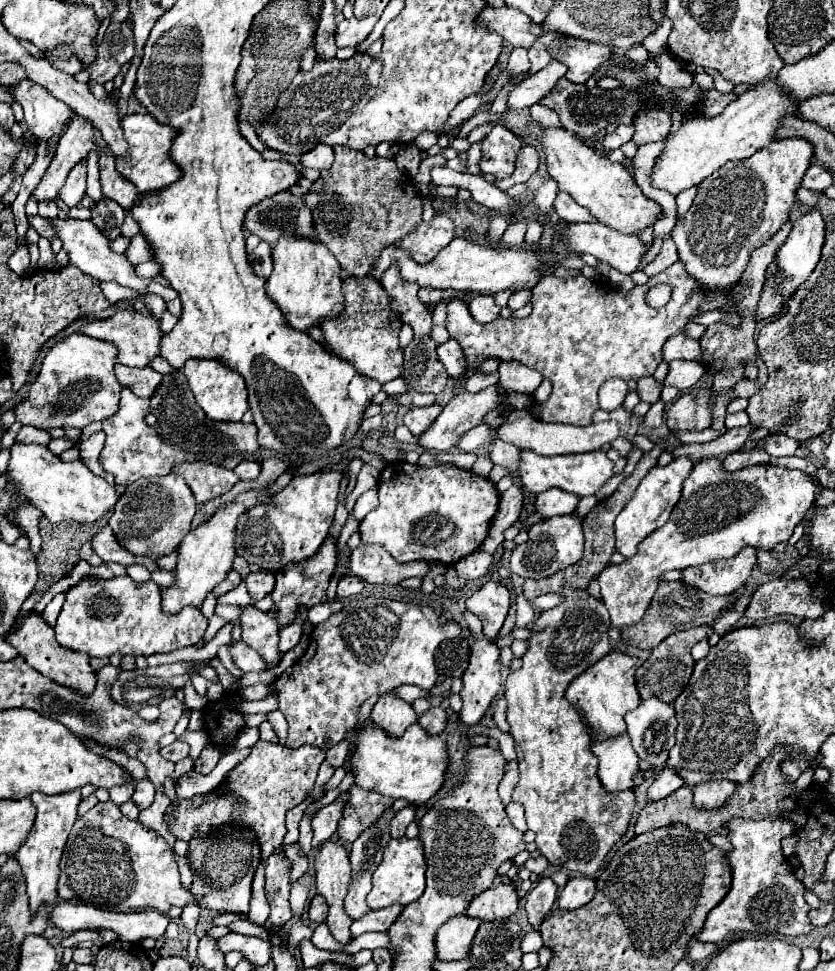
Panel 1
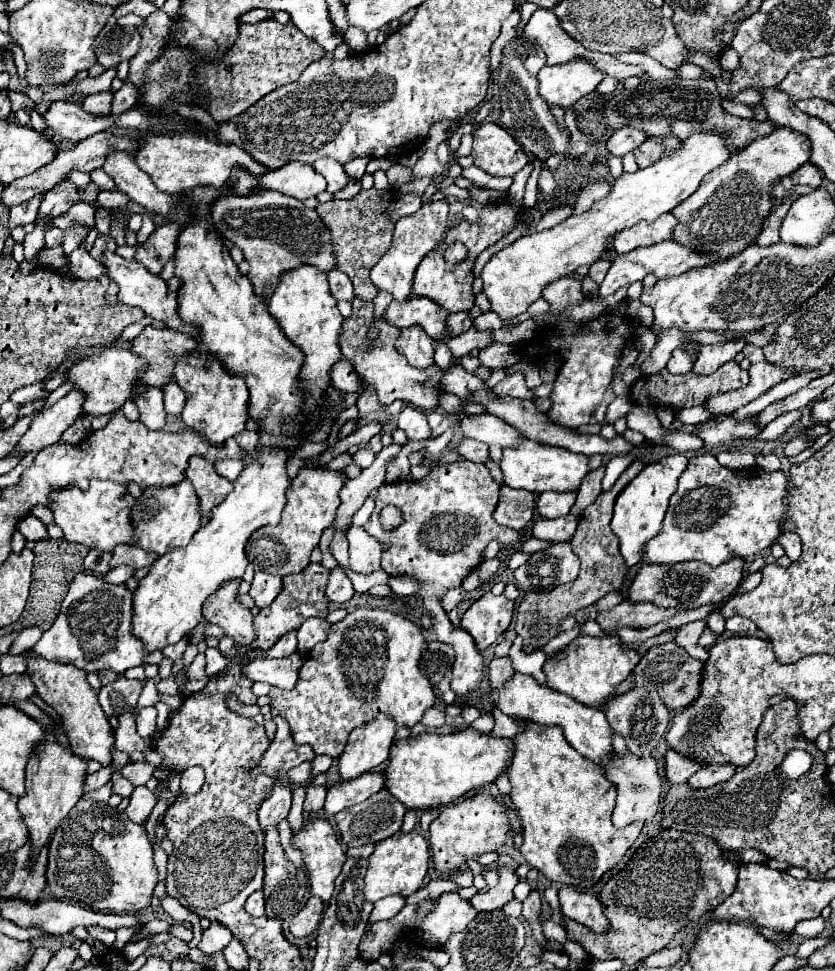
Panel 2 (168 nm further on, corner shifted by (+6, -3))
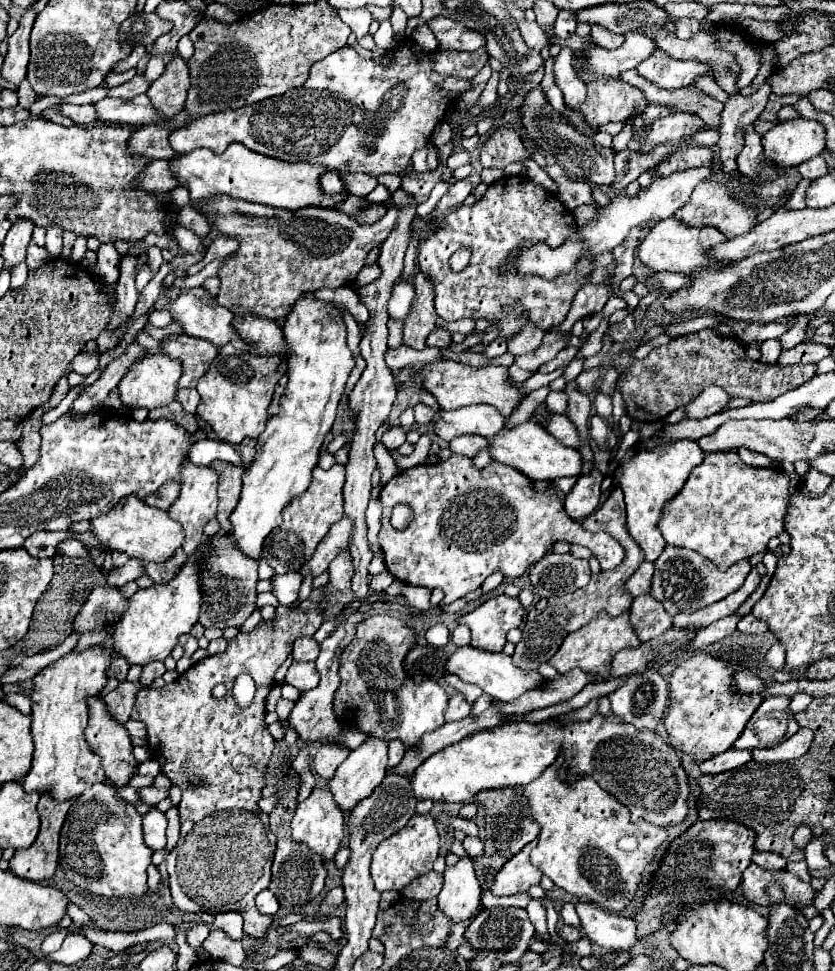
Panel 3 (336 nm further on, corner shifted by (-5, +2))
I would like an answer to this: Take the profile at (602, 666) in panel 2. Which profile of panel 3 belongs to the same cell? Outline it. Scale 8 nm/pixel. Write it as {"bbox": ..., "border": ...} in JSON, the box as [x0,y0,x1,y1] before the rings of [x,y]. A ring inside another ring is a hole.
{"bbox":[550,611,640,677],"border":[[[602,611],[594,619],[590,619],[586,625],[582,625],[578,631],[568,633],[568,637],[562,641],[560,649],[550,659],[550,665],[558,673],[566,673],[566,671],[572,671],[574,667],[580,667],[580,669],[586,669],[590,673],[598,673],[600,677],[604,677],[606,675],[606,665],[610,663],[610,657],[614,657],[614,653],[618,649],[634,647],[638,643],[640,643],[640,639],[638,639],[638,635],[634,633],[634,629],[630,625],[630,613],[628,611],[618,615],[618,617],[610,617]]]}

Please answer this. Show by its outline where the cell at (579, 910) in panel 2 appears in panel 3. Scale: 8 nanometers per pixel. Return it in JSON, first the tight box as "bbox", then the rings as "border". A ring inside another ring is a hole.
{"bbox":[576,901,636,953],"border":[[[586,901],[576,903],[584,935],[608,953],[628,953],[636,945],[636,923],[632,919],[606,913]]]}

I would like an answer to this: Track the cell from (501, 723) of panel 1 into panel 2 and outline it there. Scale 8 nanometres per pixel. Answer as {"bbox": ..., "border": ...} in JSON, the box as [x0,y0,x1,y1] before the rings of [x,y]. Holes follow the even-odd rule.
{"bbox":[489,656,515,690],"border":[[[509,656],[491,660],[491,664],[489,664],[489,680],[491,680],[493,690],[501,690],[513,678],[513,674],[515,674],[515,670],[511,666]]]}

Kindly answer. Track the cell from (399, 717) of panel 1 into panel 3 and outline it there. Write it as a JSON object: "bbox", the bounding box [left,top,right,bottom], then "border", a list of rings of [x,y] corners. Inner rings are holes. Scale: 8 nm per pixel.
{"bbox":[328,737,388,813],"border":[[[370,737],[366,743],[350,751],[350,755],[338,765],[334,777],[328,781],[328,787],[334,795],[334,801],[340,811],[348,813],[354,809],[354,805],[366,797],[372,795],[372,791],[382,783],[388,767],[388,745],[386,741],[378,741],[376,737]]]}

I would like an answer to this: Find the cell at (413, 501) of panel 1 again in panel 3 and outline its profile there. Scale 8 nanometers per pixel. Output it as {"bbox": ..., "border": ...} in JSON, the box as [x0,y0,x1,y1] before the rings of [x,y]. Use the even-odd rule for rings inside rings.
{"bbox":[378,455,624,605],"border":[[[452,455],[446,461],[438,463],[424,463],[400,471],[392,477],[380,491],[382,501],[382,529],[378,533],[380,549],[384,553],[386,569],[402,583],[420,585],[420,587],[440,587],[444,591],[444,601],[440,605],[448,605],[466,593],[478,589],[484,579],[496,571],[504,573],[506,577],[522,577],[526,569],[530,569],[536,561],[540,561],[546,551],[558,543],[576,543],[588,547],[596,559],[600,561],[602,569],[616,569],[624,559],[622,545],[610,537],[608,533],[590,533],[582,529],[580,523],[572,521],[562,505],[560,495],[552,489],[536,489],[534,481],[528,479],[522,471],[492,461],[484,469],[476,469],[472,459]],[[396,505],[408,505],[414,513],[412,523],[398,531],[390,525],[390,515]]]}

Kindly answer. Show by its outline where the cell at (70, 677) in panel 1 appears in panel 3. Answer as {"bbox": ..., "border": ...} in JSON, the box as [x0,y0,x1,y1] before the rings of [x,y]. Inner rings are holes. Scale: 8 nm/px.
{"bbox":[84,699,138,787],"border":[[[102,699],[90,701],[90,719],[84,729],[84,739],[90,745],[90,749],[96,755],[100,755],[100,765],[104,769],[108,785],[112,785],[112,787],[128,785],[128,781],[138,771],[138,761],[132,755],[132,743],[130,743],[128,731],[122,725],[118,725],[116,721],[110,721],[110,717],[106,717],[106,705],[102,705]]]}

